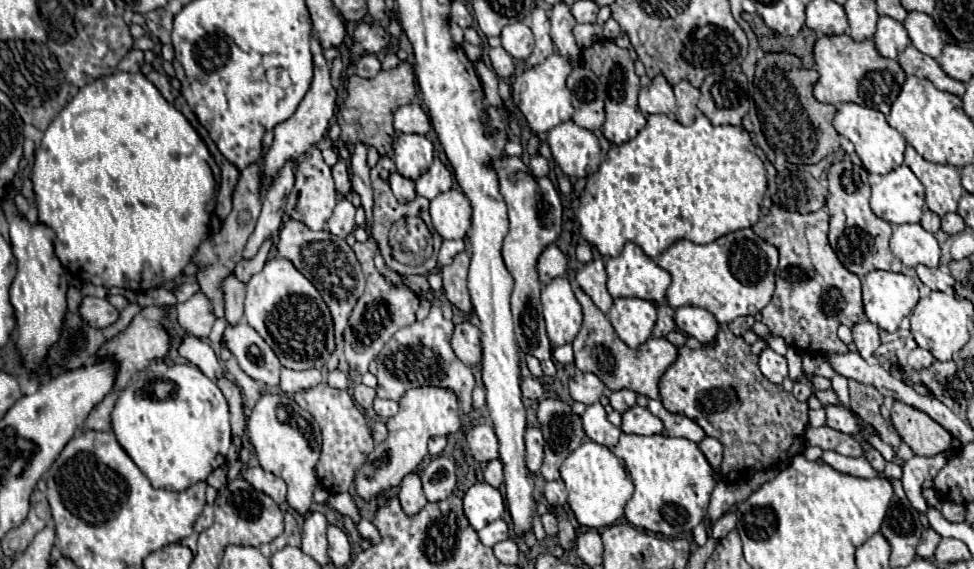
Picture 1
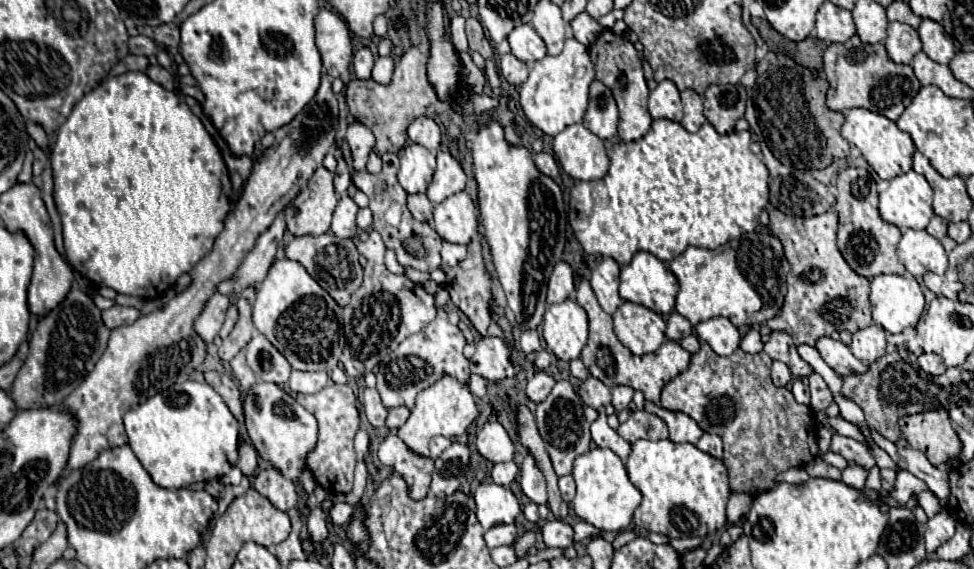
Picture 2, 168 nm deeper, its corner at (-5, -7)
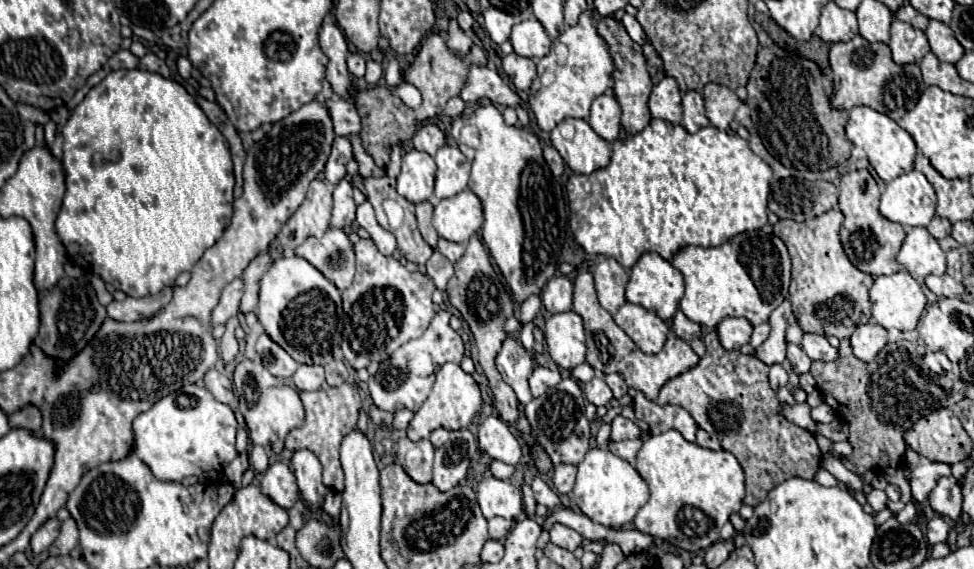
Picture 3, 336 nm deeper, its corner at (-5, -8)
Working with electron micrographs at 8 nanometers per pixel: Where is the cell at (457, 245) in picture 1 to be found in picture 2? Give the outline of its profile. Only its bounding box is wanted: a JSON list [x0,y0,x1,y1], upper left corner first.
[441,242,467,266]

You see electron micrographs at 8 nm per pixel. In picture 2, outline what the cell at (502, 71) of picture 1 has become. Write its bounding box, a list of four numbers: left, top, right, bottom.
[499,54,529,86]

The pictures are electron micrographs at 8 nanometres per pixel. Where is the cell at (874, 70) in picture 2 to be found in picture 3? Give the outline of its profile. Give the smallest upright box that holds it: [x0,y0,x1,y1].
[829,35,925,121]

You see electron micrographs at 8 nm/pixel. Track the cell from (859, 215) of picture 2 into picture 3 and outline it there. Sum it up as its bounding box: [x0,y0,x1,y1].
[839,169,905,277]

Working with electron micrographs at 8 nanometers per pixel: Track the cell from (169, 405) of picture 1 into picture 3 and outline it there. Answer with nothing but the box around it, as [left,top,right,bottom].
[133,387,237,481]

